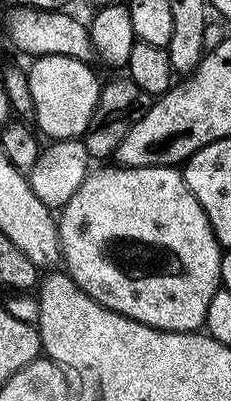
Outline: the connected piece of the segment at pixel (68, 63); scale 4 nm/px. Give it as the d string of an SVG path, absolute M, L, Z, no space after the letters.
M46 56L35 59L31 64L33 66L27 71L27 76L37 113L35 125L41 130L39 133L48 140L80 138L98 104L101 79L96 79L89 63L79 62L70 56Z

